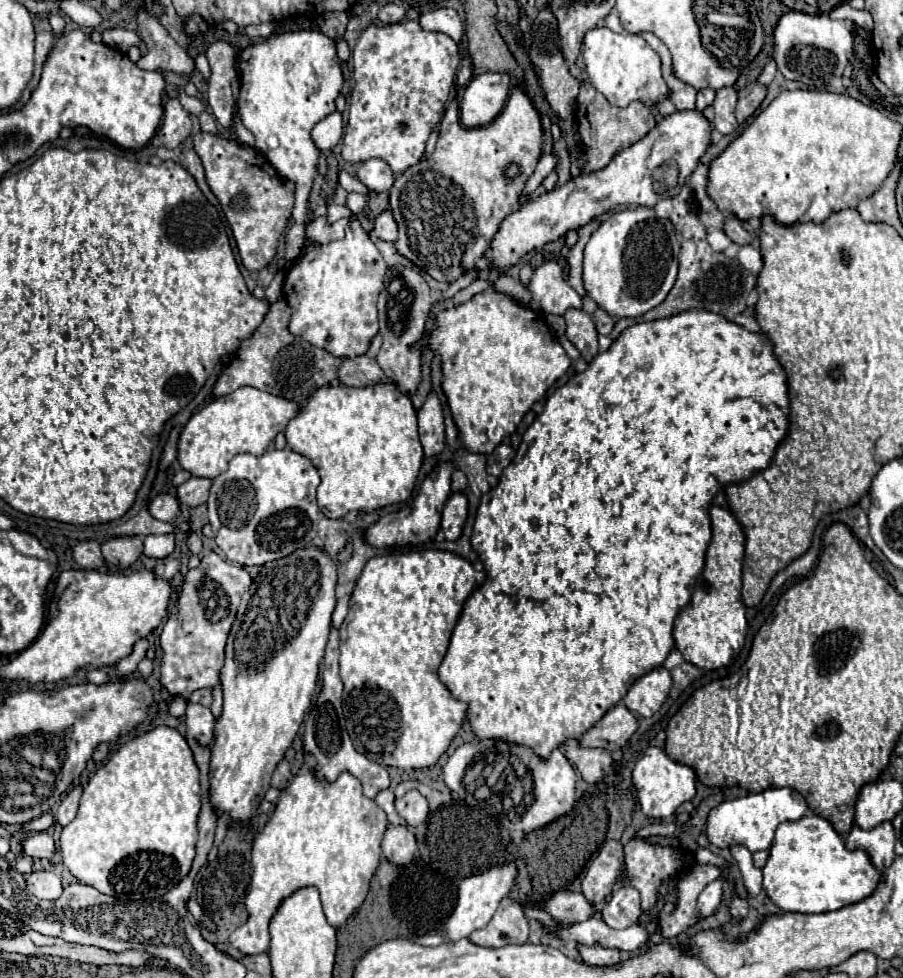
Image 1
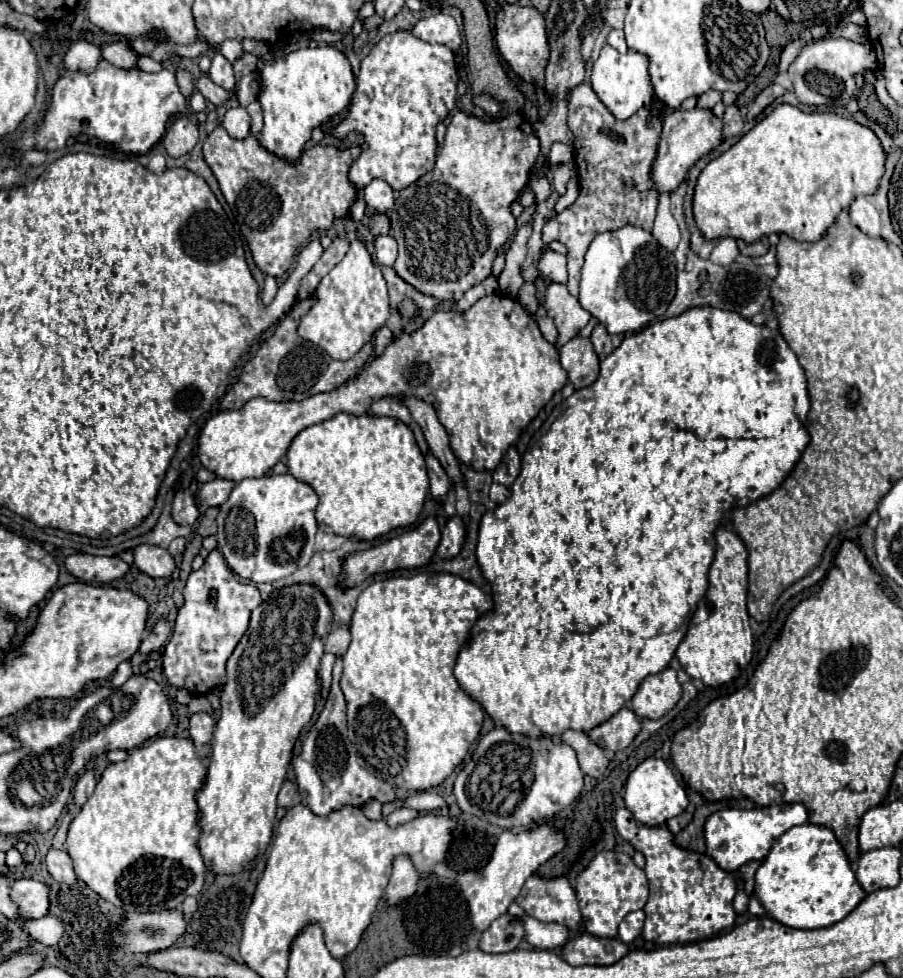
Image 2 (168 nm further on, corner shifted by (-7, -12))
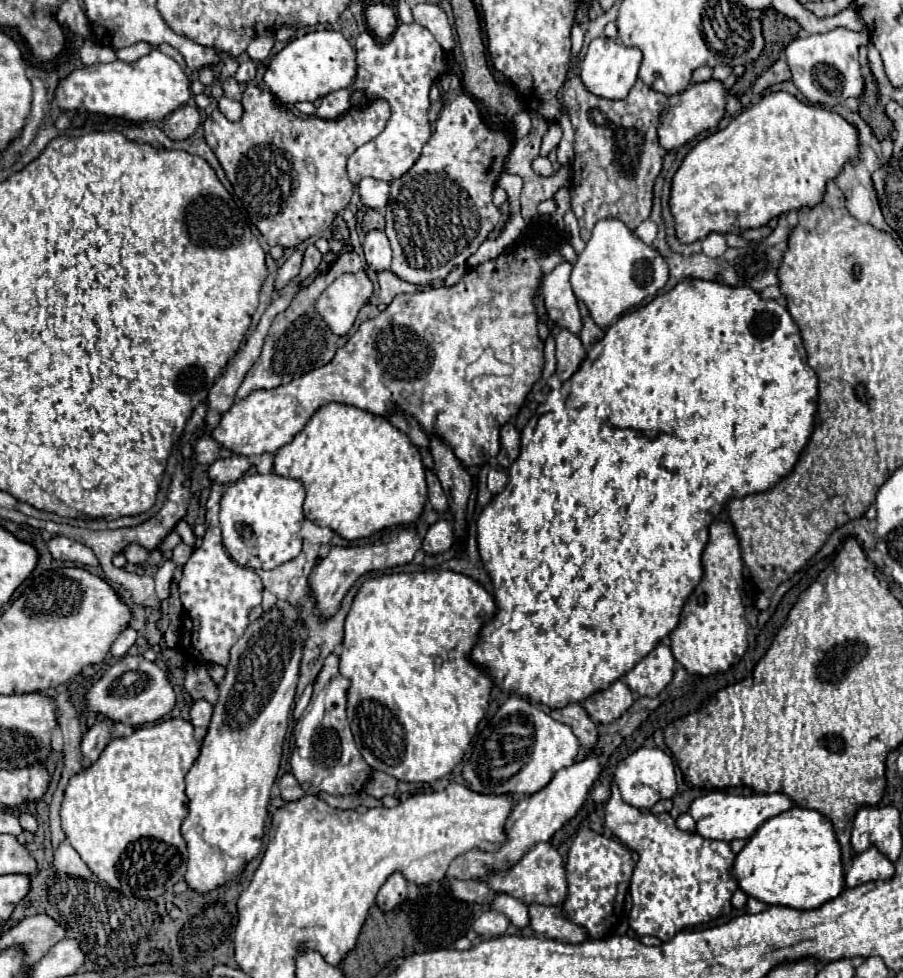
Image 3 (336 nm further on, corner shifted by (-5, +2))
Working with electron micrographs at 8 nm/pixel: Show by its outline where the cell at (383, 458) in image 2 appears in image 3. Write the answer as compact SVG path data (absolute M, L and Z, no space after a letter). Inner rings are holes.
M330 402L316 410L294 440L276 452L274 472L296 478L306 488L304 514L318 526L328 526L346 540L366 538L382 528L410 524L418 520L426 504L426 470L416 446L408 434L388 422L386 416L376 416L366 410Z

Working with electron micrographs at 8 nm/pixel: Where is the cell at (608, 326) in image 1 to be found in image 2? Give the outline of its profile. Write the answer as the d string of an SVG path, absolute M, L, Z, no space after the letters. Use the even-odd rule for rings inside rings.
M598 324L598 326L592 330L590 340L592 340L594 352L596 352L600 358L606 358L606 356L614 350L614 346L612 346L612 338L610 338L610 334L606 332L606 328L604 328L602 324Z

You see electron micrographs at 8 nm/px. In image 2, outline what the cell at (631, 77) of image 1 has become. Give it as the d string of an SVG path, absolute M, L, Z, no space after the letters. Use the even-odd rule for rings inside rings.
M604 46L598 60L594 62L592 76L590 76L592 90L600 98L600 102L618 118L626 120L630 118L638 108L648 106L652 100L652 84L650 84L650 74L648 74L648 58L640 52L628 50L626 54L620 54L612 46Z

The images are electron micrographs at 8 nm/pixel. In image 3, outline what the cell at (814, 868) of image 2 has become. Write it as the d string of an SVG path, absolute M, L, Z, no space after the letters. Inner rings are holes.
M792 806L790 810L766 820L748 840L734 862L738 886L766 904L796 910L814 910L840 896L846 888L840 844L832 822L816 812Z

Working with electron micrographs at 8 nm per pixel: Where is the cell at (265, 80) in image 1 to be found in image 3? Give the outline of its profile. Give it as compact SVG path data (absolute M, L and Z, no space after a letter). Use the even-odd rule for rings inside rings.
M334 30L308 32L290 40L268 64L264 72L264 84L280 104L314 102L334 90L350 86L356 74L356 52L348 40Z

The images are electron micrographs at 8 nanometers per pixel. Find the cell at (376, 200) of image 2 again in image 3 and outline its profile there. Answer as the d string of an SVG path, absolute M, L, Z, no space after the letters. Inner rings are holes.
M364 178L358 184L358 192L360 192L362 202L368 208L382 210L388 202L388 196L390 196L390 184L382 182L382 180L376 180L376 178Z

